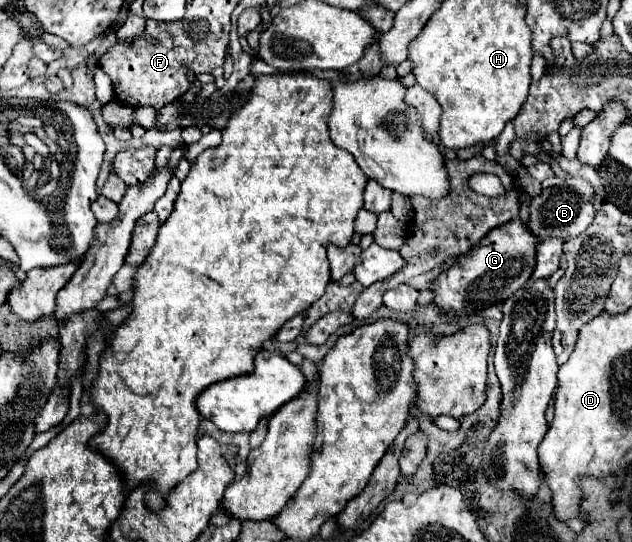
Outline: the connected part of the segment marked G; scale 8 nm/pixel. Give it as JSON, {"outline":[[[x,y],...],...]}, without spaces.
{"outline":[[[512,219],[502,227],[494,227],[494,231],[490,231],[490,235],[486,235],[486,239],[478,243],[478,247],[462,255],[462,259],[458,259],[458,263],[454,263],[450,271],[444,271],[436,279],[436,283],[432,285],[434,303],[444,313],[448,313],[448,309],[454,309],[456,315],[460,315],[464,313],[464,309],[478,311],[508,299],[532,277],[536,265],[536,249],[538,237],[520,219]]]}

